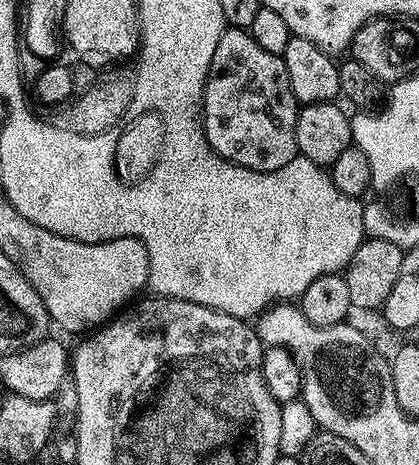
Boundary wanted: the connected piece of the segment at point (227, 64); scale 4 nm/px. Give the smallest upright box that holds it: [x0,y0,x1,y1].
[202,29,298,172]

